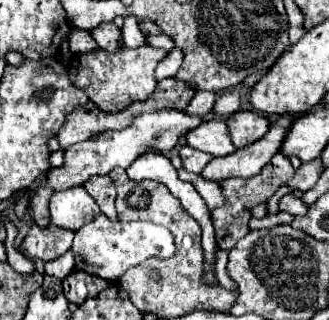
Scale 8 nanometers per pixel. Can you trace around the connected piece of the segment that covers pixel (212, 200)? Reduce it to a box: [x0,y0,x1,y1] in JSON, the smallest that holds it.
[179,172,223,210]

